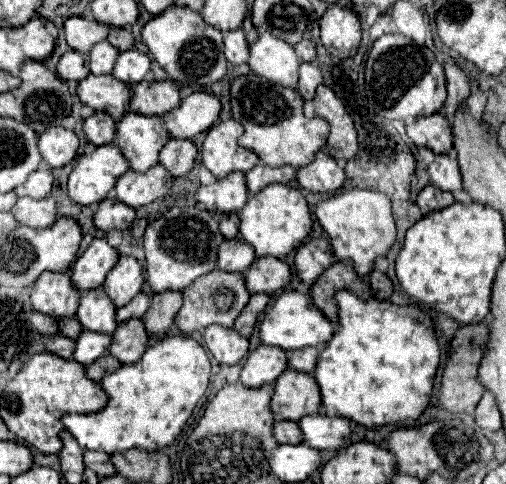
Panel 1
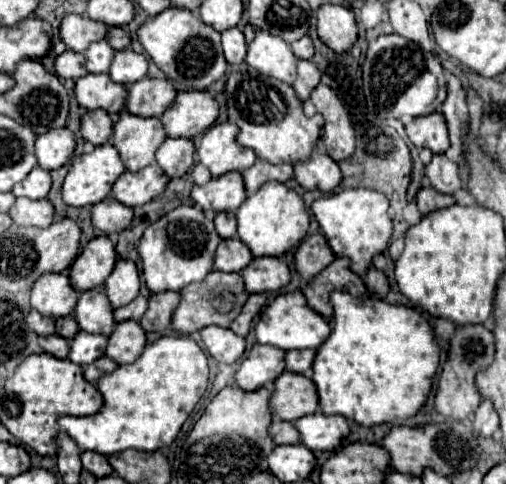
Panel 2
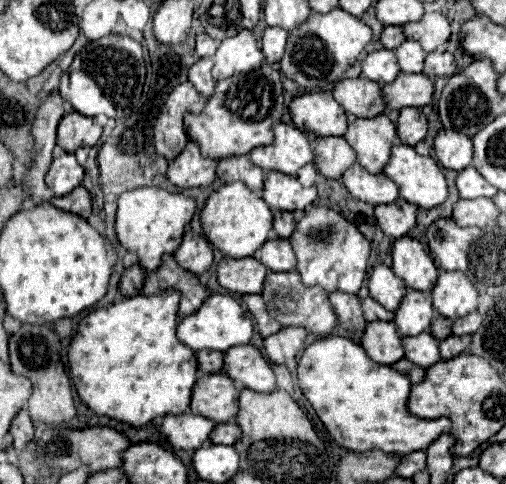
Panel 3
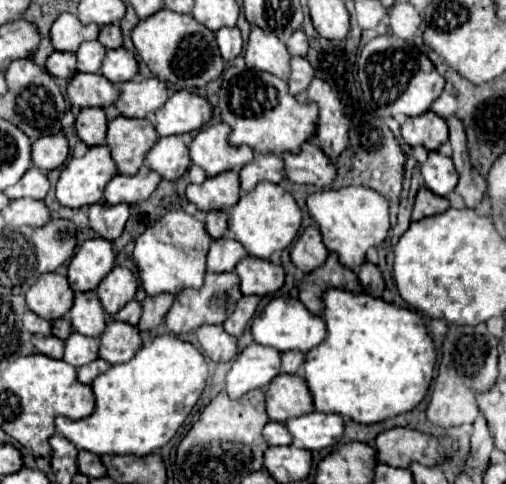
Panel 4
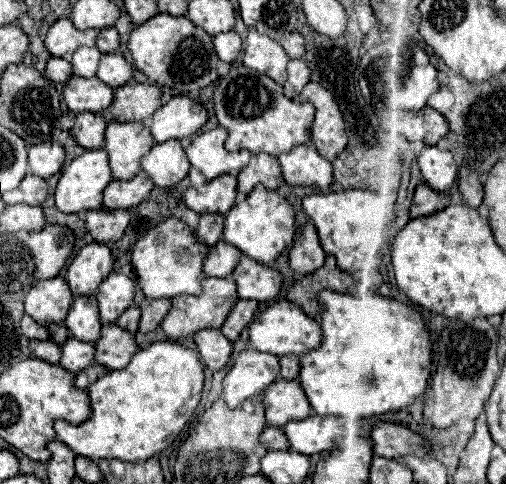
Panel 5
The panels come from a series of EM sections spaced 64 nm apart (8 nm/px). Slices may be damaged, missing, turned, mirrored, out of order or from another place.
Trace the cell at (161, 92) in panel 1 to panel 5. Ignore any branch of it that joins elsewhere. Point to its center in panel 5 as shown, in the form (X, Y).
(132, 102)

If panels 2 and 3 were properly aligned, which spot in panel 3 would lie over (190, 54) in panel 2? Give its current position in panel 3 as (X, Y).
(315, 54)

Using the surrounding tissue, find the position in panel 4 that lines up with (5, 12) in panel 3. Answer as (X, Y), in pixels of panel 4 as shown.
(500, 12)

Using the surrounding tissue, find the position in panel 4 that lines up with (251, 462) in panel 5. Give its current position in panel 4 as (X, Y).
(251, 457)

